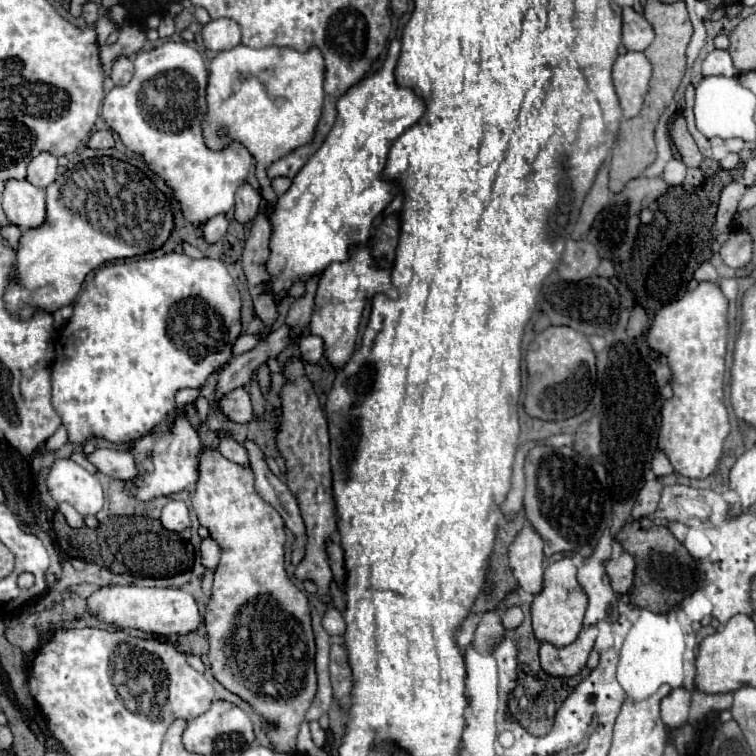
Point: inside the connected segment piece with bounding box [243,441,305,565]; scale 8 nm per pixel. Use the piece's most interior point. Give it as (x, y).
(273, 490)

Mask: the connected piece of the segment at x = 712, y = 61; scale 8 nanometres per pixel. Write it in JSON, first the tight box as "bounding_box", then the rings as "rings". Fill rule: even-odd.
{"bounding_box":[703,49,743,77],"rings":[[[713,49],[705,61],[703,61],[703,77],[709,77],[709,75],[725,75],[725,77],[737,77],[741,75],[743,71],[739,71],[733,61],[731,61],[731,55],[727,51],[721,51],[721,49]]]}

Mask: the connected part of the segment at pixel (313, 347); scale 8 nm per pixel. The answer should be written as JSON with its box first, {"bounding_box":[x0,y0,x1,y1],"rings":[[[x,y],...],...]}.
{"bounding_box":[299,335,325,363],"rings":[[[305,335],[301,341],[299,341],[299,349],[301,349],[301,357],[309,363],[317,363],[321,357],[323,357],[323,351],[325,351],[325,343],[321,337],[317,335]]]}

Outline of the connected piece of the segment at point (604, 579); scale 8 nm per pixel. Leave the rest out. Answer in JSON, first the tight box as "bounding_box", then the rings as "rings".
{"bounding_box":[579,531,617,625],"rings":[[[607,531],[591,557],[583,561],[579,567],[579,583],[583,585],[583,591],[589,597],[589,607],[585,613],[585,625],[595,625],[599,621],[617,621],[617,595],[611,587],[611,579],[605,571],[605,563],[611,559],[613,553],[613,537]]]}

